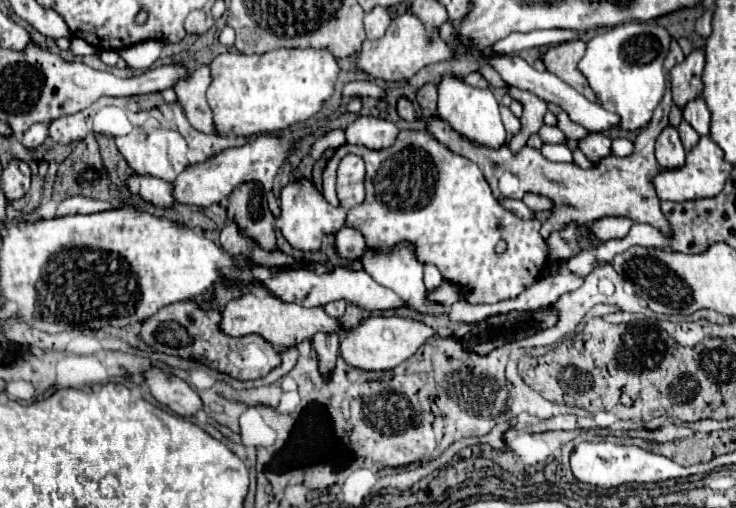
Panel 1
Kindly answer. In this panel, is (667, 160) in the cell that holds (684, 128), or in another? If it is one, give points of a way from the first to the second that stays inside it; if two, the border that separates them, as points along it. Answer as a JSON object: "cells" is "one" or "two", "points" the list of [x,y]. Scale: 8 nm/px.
{"cells":"two","points":[[677,128],[678,134],[680,135],[680,140],[682,141],[682,144],[684,145],[684,148],[686,149],[687,153]]}

